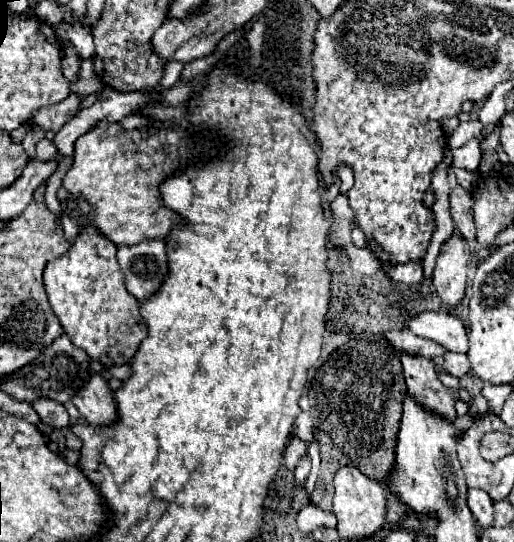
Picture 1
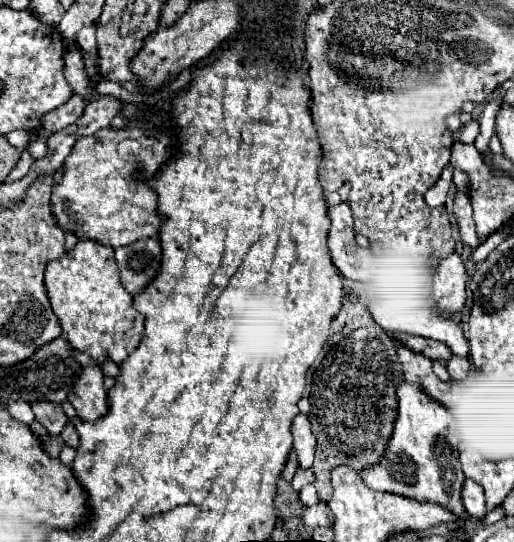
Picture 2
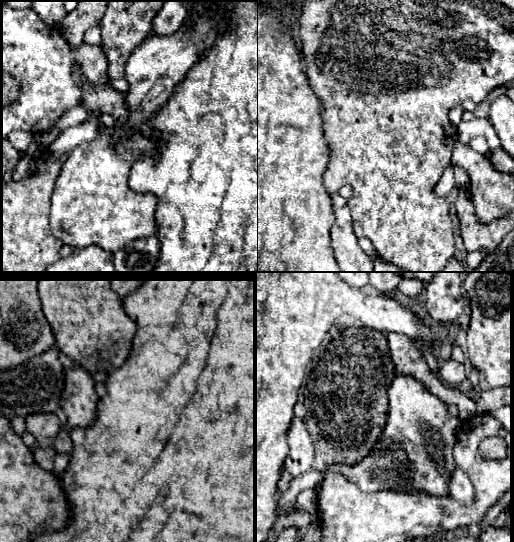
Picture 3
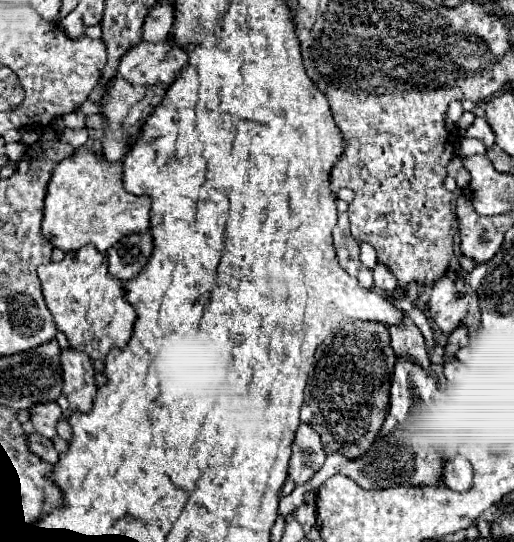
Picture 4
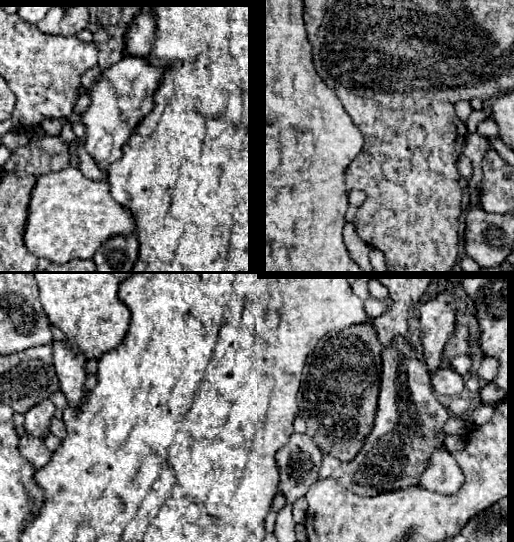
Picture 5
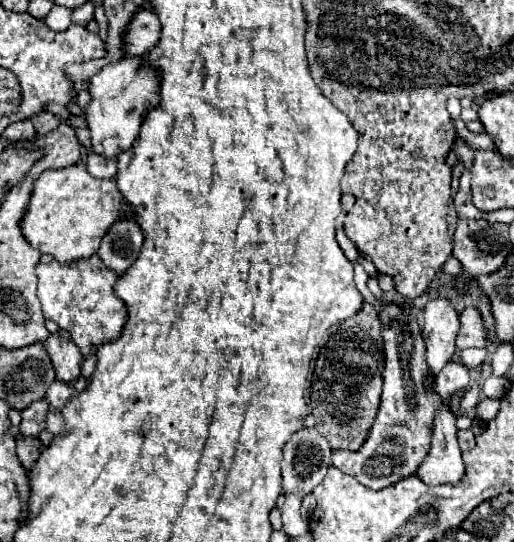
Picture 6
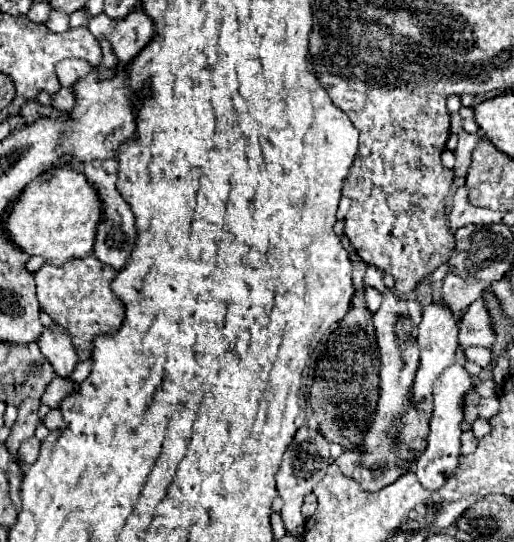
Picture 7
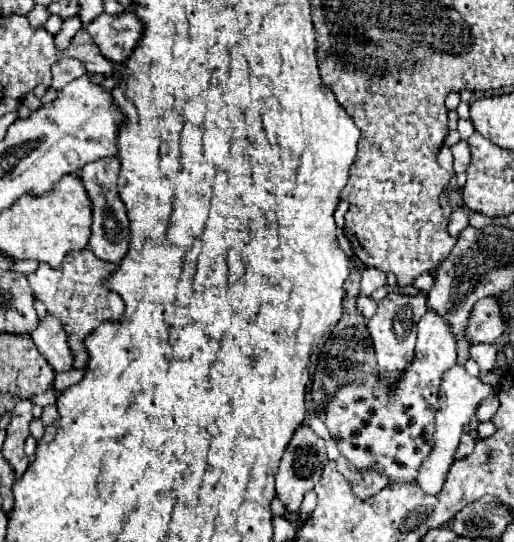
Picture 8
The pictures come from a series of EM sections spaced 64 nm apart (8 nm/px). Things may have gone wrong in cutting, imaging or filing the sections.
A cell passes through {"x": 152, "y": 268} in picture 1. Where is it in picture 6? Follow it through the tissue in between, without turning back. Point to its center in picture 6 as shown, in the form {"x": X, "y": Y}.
{"x": 121, "y": 247}

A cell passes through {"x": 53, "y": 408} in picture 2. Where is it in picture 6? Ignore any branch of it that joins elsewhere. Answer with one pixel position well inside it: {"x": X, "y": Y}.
{"x": 33, "y": 418}

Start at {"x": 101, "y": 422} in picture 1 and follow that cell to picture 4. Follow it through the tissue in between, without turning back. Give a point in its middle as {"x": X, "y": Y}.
{"x": 79, "y": 376}

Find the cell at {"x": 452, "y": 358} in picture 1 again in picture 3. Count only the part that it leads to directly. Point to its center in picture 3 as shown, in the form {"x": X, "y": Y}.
{"x": 452, "y": 374}

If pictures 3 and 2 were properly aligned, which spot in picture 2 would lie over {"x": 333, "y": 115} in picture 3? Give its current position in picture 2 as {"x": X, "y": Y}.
{"x": 332, "y": 116}

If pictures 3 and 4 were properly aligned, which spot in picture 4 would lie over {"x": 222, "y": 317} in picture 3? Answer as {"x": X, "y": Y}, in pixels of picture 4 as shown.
{"x": 227, "y": 307}

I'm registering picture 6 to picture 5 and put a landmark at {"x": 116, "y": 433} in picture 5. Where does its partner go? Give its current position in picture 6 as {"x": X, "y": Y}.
{"x": 117, "y": 431}

